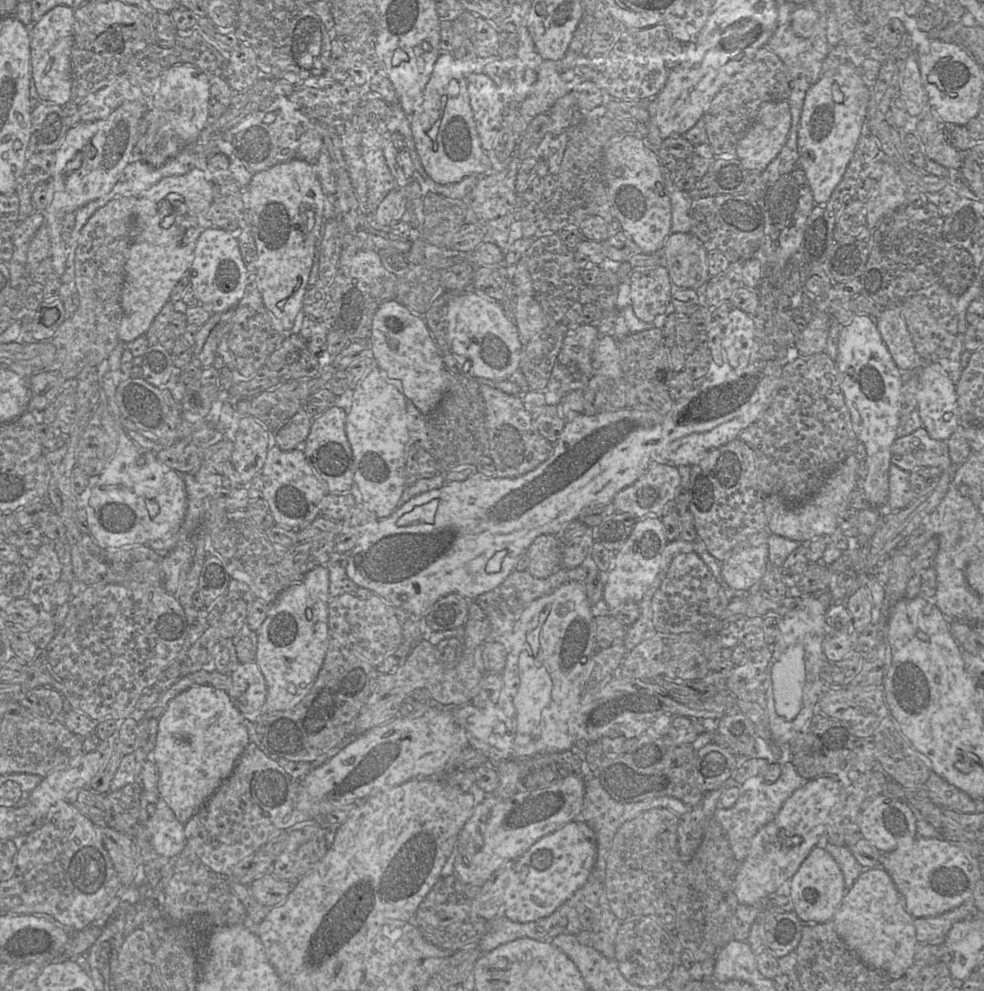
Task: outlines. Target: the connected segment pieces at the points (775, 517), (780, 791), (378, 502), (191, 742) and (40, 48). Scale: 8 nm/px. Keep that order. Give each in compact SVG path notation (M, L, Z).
M855 453L849 455L828 476L819 491L801 505L790 505L778 494L766 495L764 510L768 520L768 532L800 542L832 535L838 528L838 516L849 508L849 496L857 487L858 464Z
M792 762L782 764L780 777L772 783L764 781L761 775L748 778L740 787L736 803L728 808L718 808L714 818L721 824L736 860L741 863L747 856L753 836L767 823L771 822L784 802L808 779L802 777Z
M373 367L353 393L353 403L346 419L346 435L354 460L354 482L361 493L363 504L378 518L385 518L399 506L406 487L406 444L409 440L409 417L404 394L388 382L381 369Z
M196 685L172 699L159 718L151 757L158 771L158 793L183 825L232 774L249 743L245 718L228 693Z
M56 6L38 22L26 26L30 36L31 77L41 101L60 106L71 101L71 49L74 33L74 9Z

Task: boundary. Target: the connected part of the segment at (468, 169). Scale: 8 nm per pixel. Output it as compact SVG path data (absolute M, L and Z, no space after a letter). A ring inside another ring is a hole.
M440 54L425 86L422 103L409 117L415 149L427 174L439 184L459 182L470 175L494 173L491 160L481 147L469 102L466 76L452 54Z

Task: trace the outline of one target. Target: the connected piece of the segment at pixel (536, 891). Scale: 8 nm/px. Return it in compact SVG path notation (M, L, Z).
M581 819L541 837L514 862L502 915L517 923L534 922L551 915L587 882L596 854L595 833Z

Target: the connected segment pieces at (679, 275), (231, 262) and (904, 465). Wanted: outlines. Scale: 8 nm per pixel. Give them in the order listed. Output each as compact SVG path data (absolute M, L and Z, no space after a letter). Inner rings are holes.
M670 233L662 252L674 288L699 290L710 279L707 251L693 233Z
M206 228L197 240L188 275L200 305L208 312L215 314L234 308L243 297L247 281L247 270L237 239L223 229Z
M924 427L895 439L891 463L910 473L923 467L938 467L943 472L954 469L946 442L931 438Z

